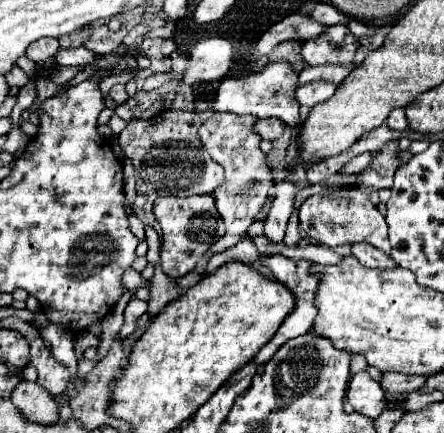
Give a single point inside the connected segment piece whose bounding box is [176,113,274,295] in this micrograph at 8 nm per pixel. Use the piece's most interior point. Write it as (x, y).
(230, 140)

